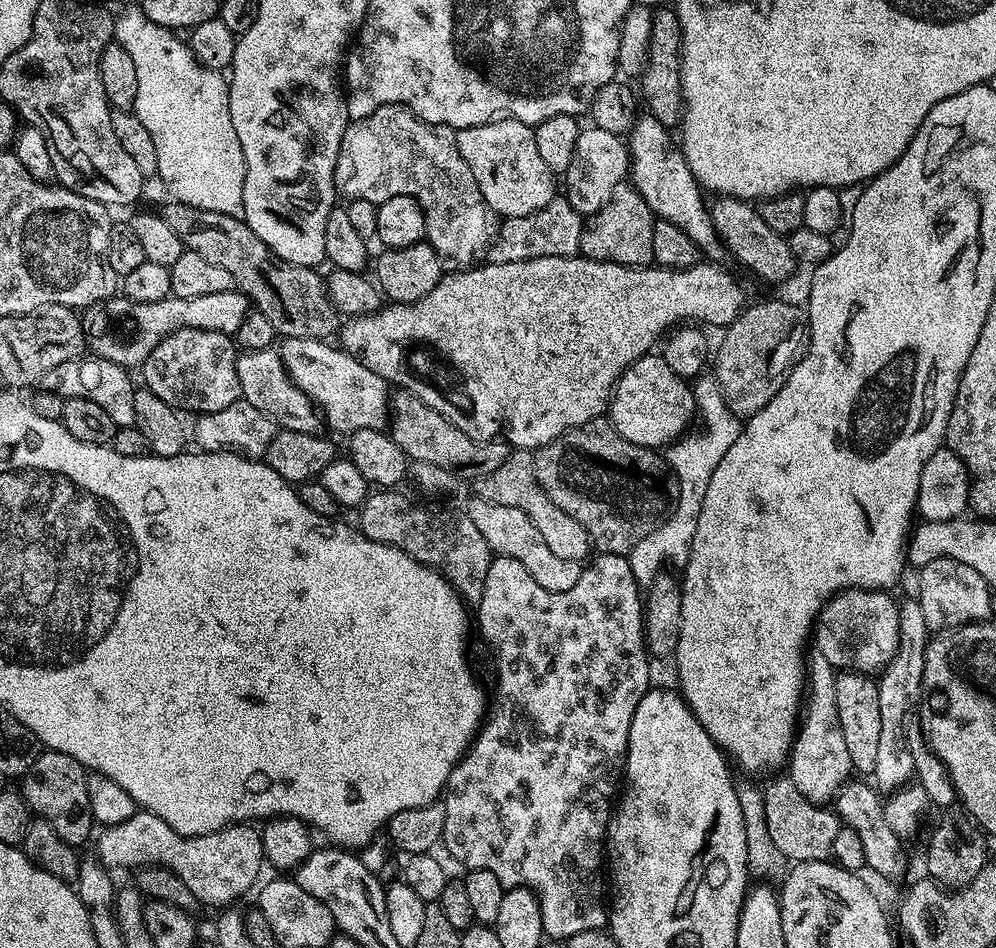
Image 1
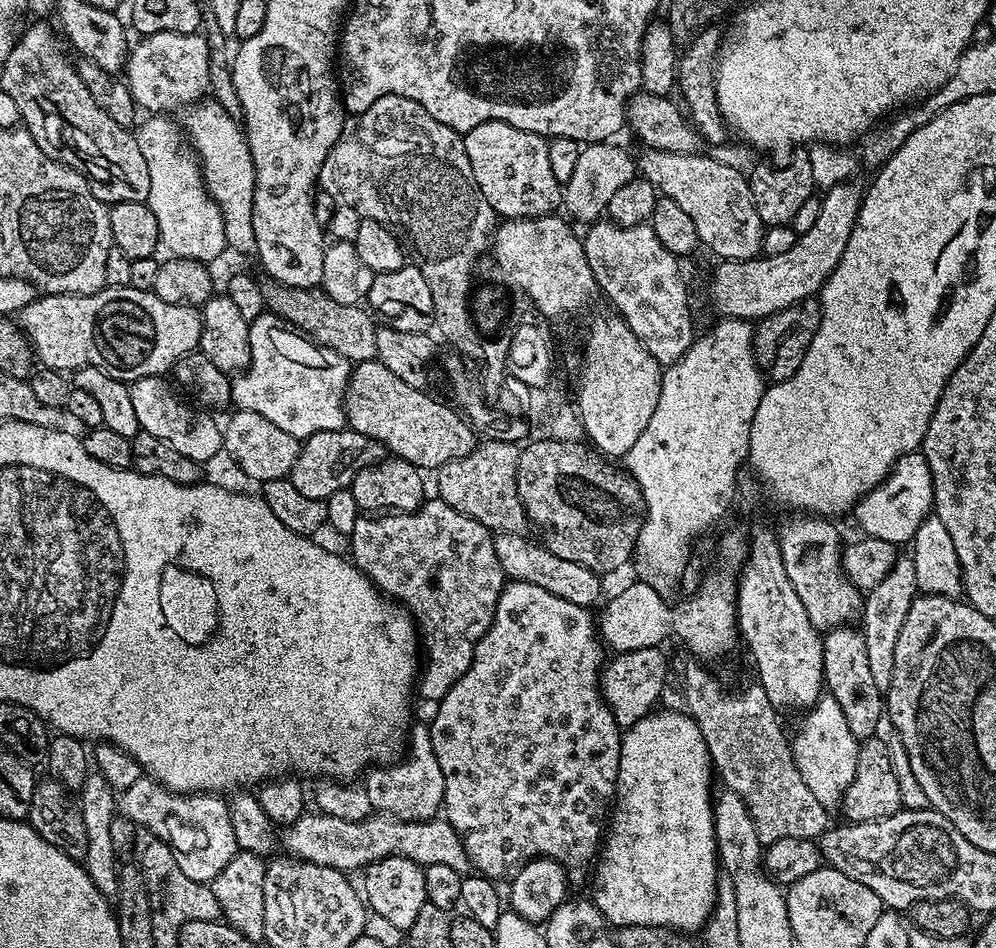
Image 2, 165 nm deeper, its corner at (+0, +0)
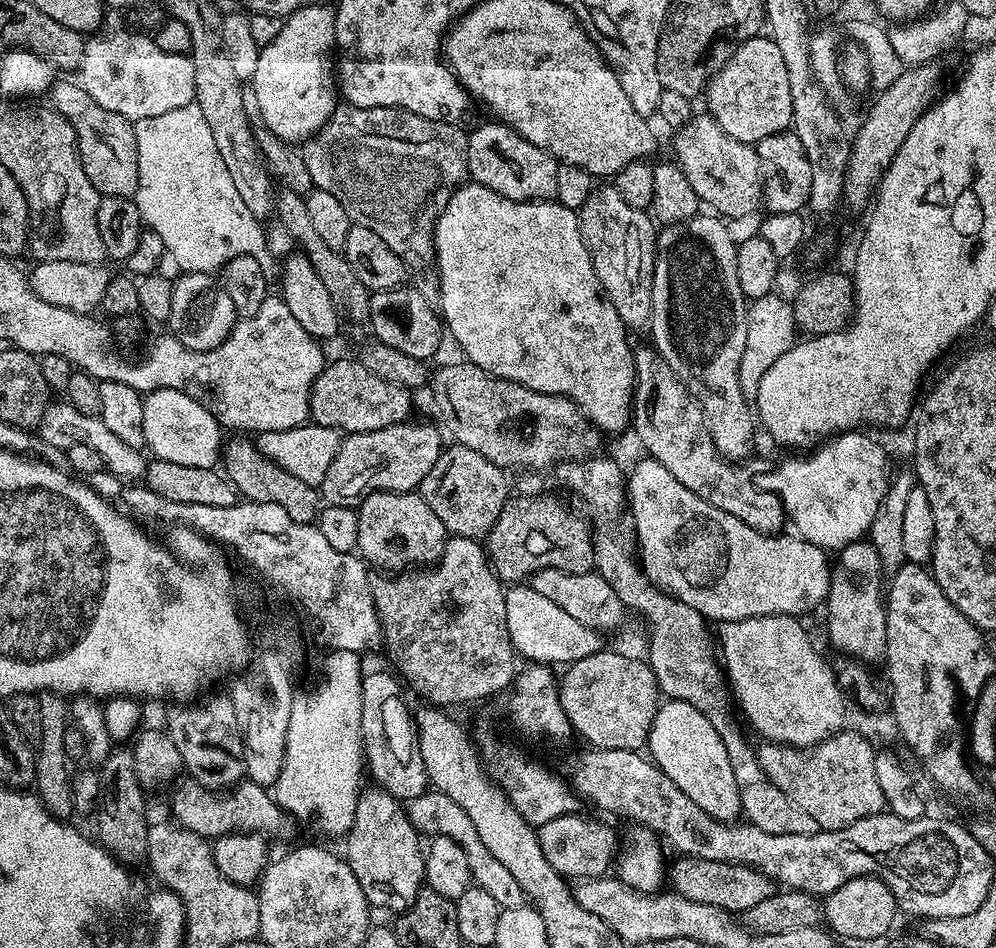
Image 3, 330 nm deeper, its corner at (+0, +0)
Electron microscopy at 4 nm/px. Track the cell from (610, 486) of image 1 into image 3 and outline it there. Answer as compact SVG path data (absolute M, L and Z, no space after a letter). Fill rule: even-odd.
M520 496L509 499L504 505L498 522L486 537L488 561L492 563L496 577L509 585L527 581L532 573L543 568L566 570L570 574L586 574L593 571L592 533L589 521L568 520L568 512L556 500L544 496ZM532 524L544 531L548 540L532 540Z

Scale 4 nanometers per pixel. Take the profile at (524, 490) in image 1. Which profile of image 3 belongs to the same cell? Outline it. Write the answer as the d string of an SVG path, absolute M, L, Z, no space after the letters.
M453 443L452 448L445 447L440 453L438 462L434 462L430 474L422 478L419 494L434 510L438 522L442 522L445 533L461 536L471 540L487 537L488 532L498 522L504 505L510 499L508 480L505 469L497 467L476 450Z

